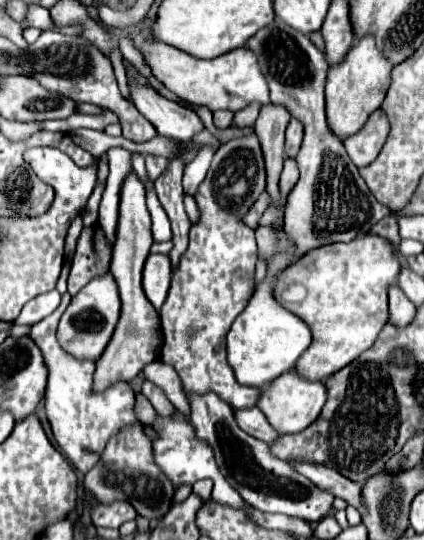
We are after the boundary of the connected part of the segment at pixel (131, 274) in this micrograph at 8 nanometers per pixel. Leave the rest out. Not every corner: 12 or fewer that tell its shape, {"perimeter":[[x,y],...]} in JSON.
{"perimeter":[[122,186],[110,272],[122,308],[94,392],[130,382],[162,346],[142,290],[152,232],[144,186]]}

